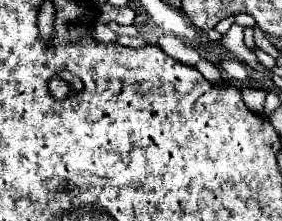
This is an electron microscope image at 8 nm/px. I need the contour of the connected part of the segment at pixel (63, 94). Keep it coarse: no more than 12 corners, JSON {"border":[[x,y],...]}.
{"border":[[59,76],[49,80],[49,94],[55,100],[71,96],[71,86]]}

